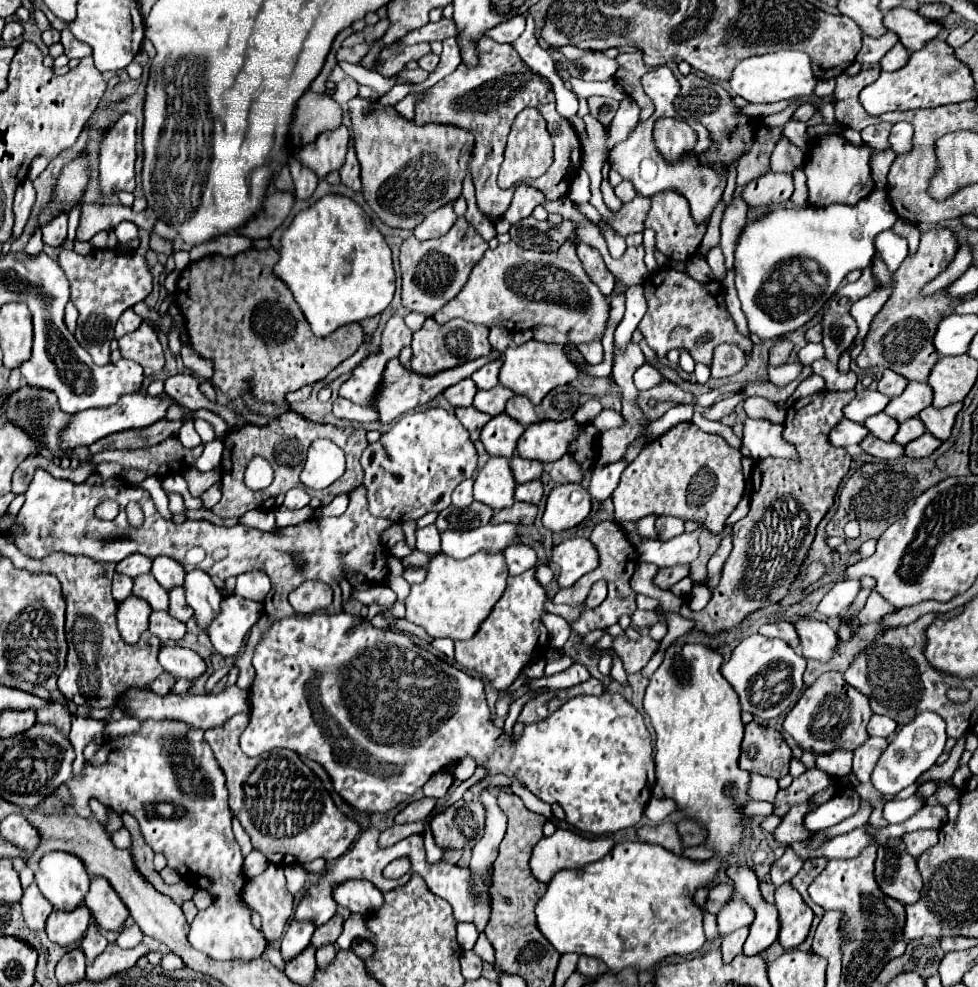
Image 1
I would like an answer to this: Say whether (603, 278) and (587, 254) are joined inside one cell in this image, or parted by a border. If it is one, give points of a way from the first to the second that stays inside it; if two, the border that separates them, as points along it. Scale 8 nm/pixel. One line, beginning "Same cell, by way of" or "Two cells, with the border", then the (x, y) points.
Same cell, by way of (591, 268)

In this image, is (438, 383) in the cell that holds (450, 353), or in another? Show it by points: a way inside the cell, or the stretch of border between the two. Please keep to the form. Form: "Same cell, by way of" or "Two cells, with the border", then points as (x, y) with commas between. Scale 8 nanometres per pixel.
Two cells, with the border (413, 372), (424, 377), (433, 377), (438, 373), (443, 373), (446, 369), (453, 369), (458, 365), (463, 365), (468, 361), (475, 361), (477, 359)

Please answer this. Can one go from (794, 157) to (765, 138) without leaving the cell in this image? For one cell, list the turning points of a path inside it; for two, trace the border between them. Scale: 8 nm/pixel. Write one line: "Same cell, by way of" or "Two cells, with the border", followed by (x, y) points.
Two cells, with the border (774, 149), (776, 143), (779, 141), (779, 138), (781, 138), (781, 134)

